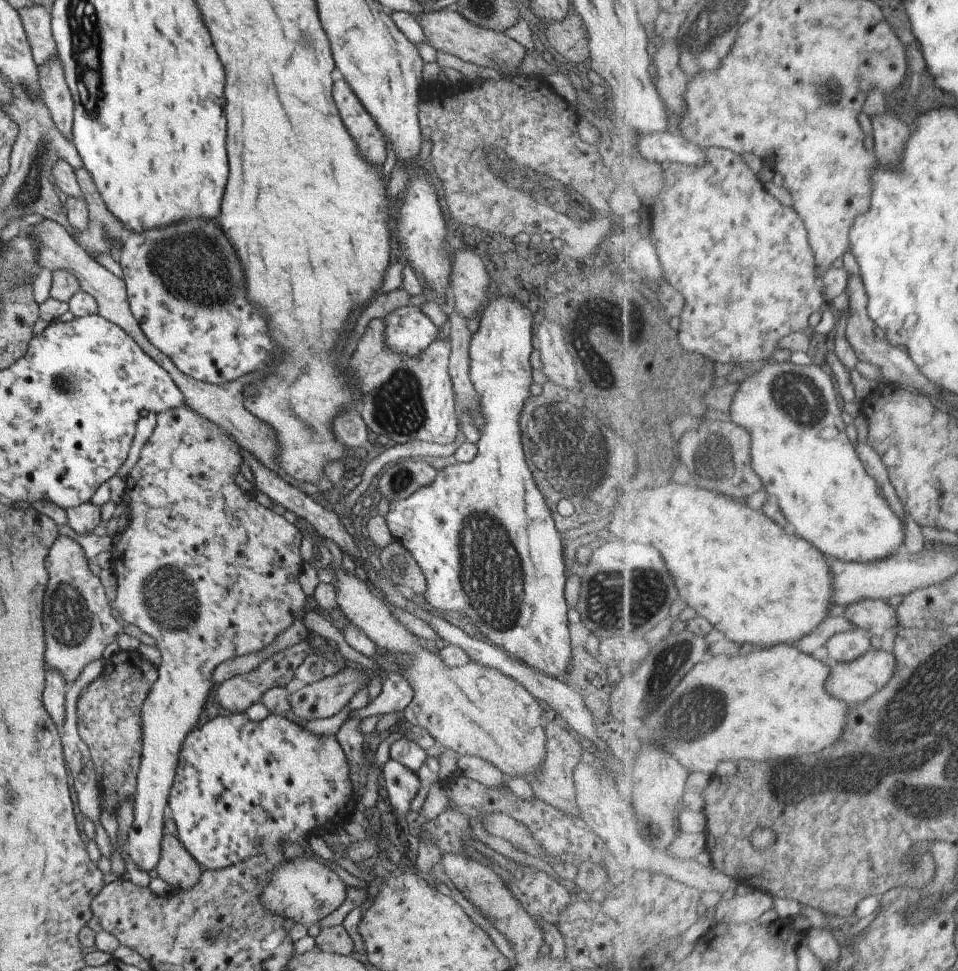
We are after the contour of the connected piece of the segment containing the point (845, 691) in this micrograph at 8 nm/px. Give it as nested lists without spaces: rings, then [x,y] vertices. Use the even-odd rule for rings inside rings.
[[[870,650],[867,654],[860,656],[850,663],[838,663],[832,667],[832,674],[828,679],[829,692],[844,701],[851,707],[863,706],[865,702],[875,696],[882,688],[892,680],[896,674],[897,659],[894,653],[885,650]]]

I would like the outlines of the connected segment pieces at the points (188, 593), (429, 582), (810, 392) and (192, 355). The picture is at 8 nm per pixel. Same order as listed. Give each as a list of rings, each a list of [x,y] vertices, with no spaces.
[[[187,407],[169,409],[168,411],[157,413],[154,418],[155,424],[152,433],[148,436],[139,453],[137,462],[130,469],[127,480],[125,480],[124,493],[120,500],[130,510],[129,522],[119,534],[113,536],[109,568],[116,578],[116,594],[111,603],[114,614],[123,623],[134,624],[139,630],[152,636],[161,656],[161,661],[158,667],[156,667],[157,680],[148,690],[147,696],[143,699],[140,706],[142,749],[140,750],[140,763],[136,774],[136,790],[133,796],[132,823],[128,830],[125,848],[134,865],[138,869],[143,869],[147,872],[156,866],[160,857],[160,842],[165,834],[163,817],[168,815],[166,804],[182,742],[185,740],[186,734],[196,727],[195,722],[199,720],[199,714],[205,708],[205,702],[209,698],[209,690],[211,690],[213,685],[212,673],[216,666],[220,662],[229,660],[231,657],[238,657],[243,653],[258,651],[267,646],[277,634],[291,624],[295,617],[298,617],[298,612],[302,609],[306,599],[298,581],[302,564],[302,560],[299,557],[299,542],[301,542],[302,535],[293,523],[288,522],[283,515],[265,508],[234,483],[234,476],[239,474],[238,466],[242,462],[235,442],[215,423],[208,421],[205,417],[198,415]]]
[[[495,295],[490,300],[490,303],[484,306],[484,309],[480,312],[479,325],[475,332],[470,335],[468,344],[468,377],[475,392],[479,395],[480,408],[478,416],[486,418],[486,423],[482,426],[482,430],[479,431],[480,437],[475,445],[476,455],[468,463],[455,463],[454,465],[444,466],[436,472],[436,477],[432,480],[431,484],[423,488],[418,488],[411,496],[403,500],[390,502],[384,519],[394,540],[399,541],[410,552],[410,555],[416,560],[418,567],[421,569],[426,582],[426,591],[422,595],[433,608],[449,610],[449,612],[451,610],[458,611],[463,616],[468,616],[470,622],[476,626],[476,630],[479,630],[491,644],[502,648],[511,658],[517,659],[519,662],[525,664],[527,668],[537,668],[539,672],[566,681],[568,668],[570,667],[568,662],[570,660],[572,644],[565,614],[567,607],[565,606],[565,599],[563,599],[563,584],[565,584],[565,577],[567,575],[566,569],[563,566],[564,558],[562,550],[564,542],[561,538],[562,534],[558,533],[553,525],[551,514],[545,507],[543,498],[535,487],[528,466],[524,461],[520,430],[517,424],[519,411],[522,409],[525,398],[529,396],[528,388],[532,382],[528,360],[532,349],[531,323],[531,312],[529,309],[511,295]]]
[[[790,359],[787,362],[781,363],[769,360],[761,364],[760,370],[754,372],[752,375],[744,377],[742,381],[739,382],[733,400],[728,403],[728,412],[731,420],[736,425],[746,428],[750,432],[752,438],[751,468],[757,476],[759,476],[768,498],[777,501],[778,505],[782,508],[782,511],[787,517],[790,529],[800,537],[808,540],[811,544],[816,545],[829,560],[839,559],[842,561],[871,562],[893,556],[895,554],[893,552],[897,552],[897,548],[901,548],[901,544],[905,544],[905,536],[909,536],[909,532],[905,531],[902,520],[889,506],[888,500],[883,496],[877,481],[868,473],[863,461],[856,451],[855,444],[851,442],[851,438],[849,438],[849,434],[847,434],[847,423],[849,422],[849,419],[845,412],[845,408],[842,407],[843,398],[841,396],[841,391],[838,388],[837,377],[833,374],[833,371],[830,370],[829,366],[823,367],[823,370],[833,378],[835,390],[838,390],[837,400],[825,400],[823,392],[815,386],[815,382],[809,380],[807,376],[799,374],[799,372],[793,372],[793,366],[791,366],[791,364],[793,364],[793,360]]]
[[[189,219],[160,229],[145,231],[141,234],[124,234],[122,242],[122,249],[119,252],[117,262],[122,270],[122,279],[126,286],[128,305],[133,318],[137,321],[145,338],[147,338],[157,350],[160,350],[165,356],[168,356],[169,360],[172,360],[173,364],[175,364],[181,372],[192,376],[195,380],[220,385],[235,380],[247,373],[254,375],[259,368],[261,368],[261,364],[269,358],[273,344],[269,342],[269,338],[267,338],[267,334],[265,334],[265,322],[263,322],[263,320],[249,308],[249,304],[245,302],[241,268],[239,268],[239,264],[237,264],[237,258],[233,256],[231,244],[225,240],[225,236],[221,234],[219,228],[215,228],[215,226],[209,224],[207,220]]]

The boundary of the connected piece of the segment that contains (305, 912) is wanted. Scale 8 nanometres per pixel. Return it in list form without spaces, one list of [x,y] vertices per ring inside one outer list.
[[[308,850],[293,859],[283,859],[261,889],[258,901],[271,914],[289,918],[294,924],[309,926],[331,914],[345,898],[345,885],[327,865]]]

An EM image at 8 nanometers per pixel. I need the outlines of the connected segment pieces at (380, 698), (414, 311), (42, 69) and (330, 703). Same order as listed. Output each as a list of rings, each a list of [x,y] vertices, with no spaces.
[[[388,673],[383,675],[381,680],[382,687],[378,696],[364,707],[348,712],[350,716],[359,716],[359,718],[368,717],[369,715],[383,715],[391,712],[403,710],[411,699],[414,692],[403,675]]]
[[[406,306],[384,316],[384,343],[392,351],[417,356],[437,338],[437,327],[419,307]]]
[[[55,54],[55,57],[43,61],[37,68],[38,86],[39,92],[42,94],[42,103],[47,107],[57,130],[68,139],[71,139],[72,110],[74,104],[64,79],[64,72],[60,60]]]
[[[345,666],[340,668],[335,674],[331,674],[331,676],[324,677],[319,681],[303,686],[300,690],[292,692],[288,696],[290,709],[295,716],[306,720],[327,718],[344,709],[351,696],[359,688],[366,687],[368,680],[369,674],[367,672]]]

